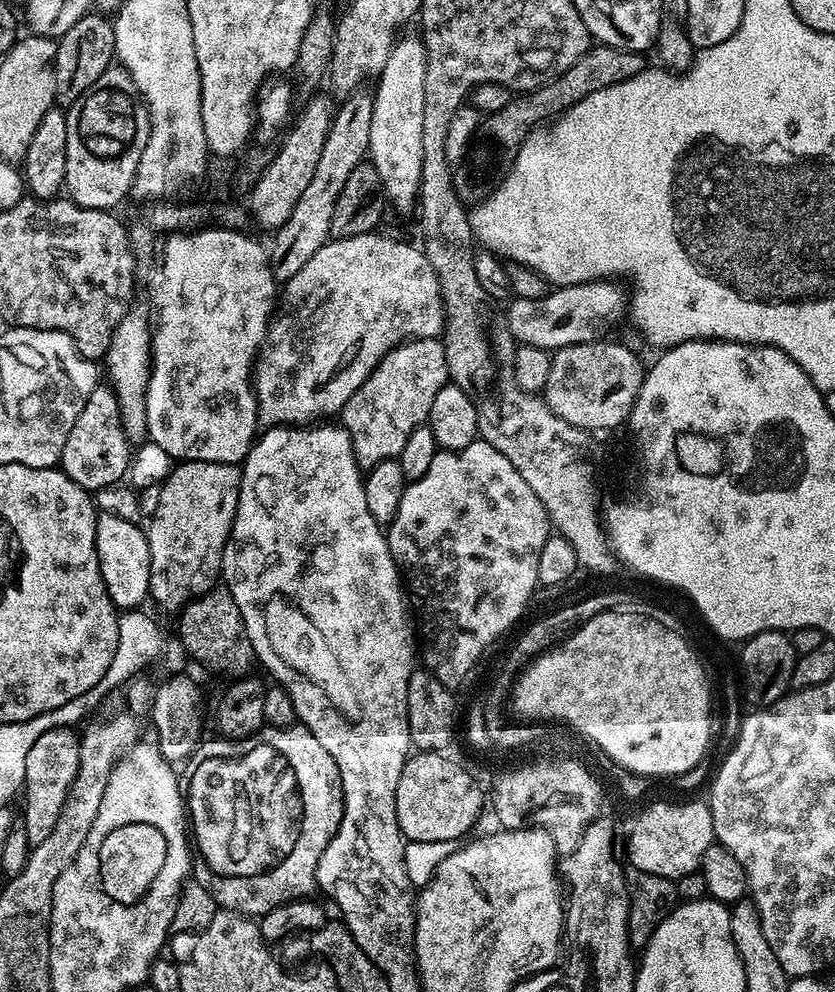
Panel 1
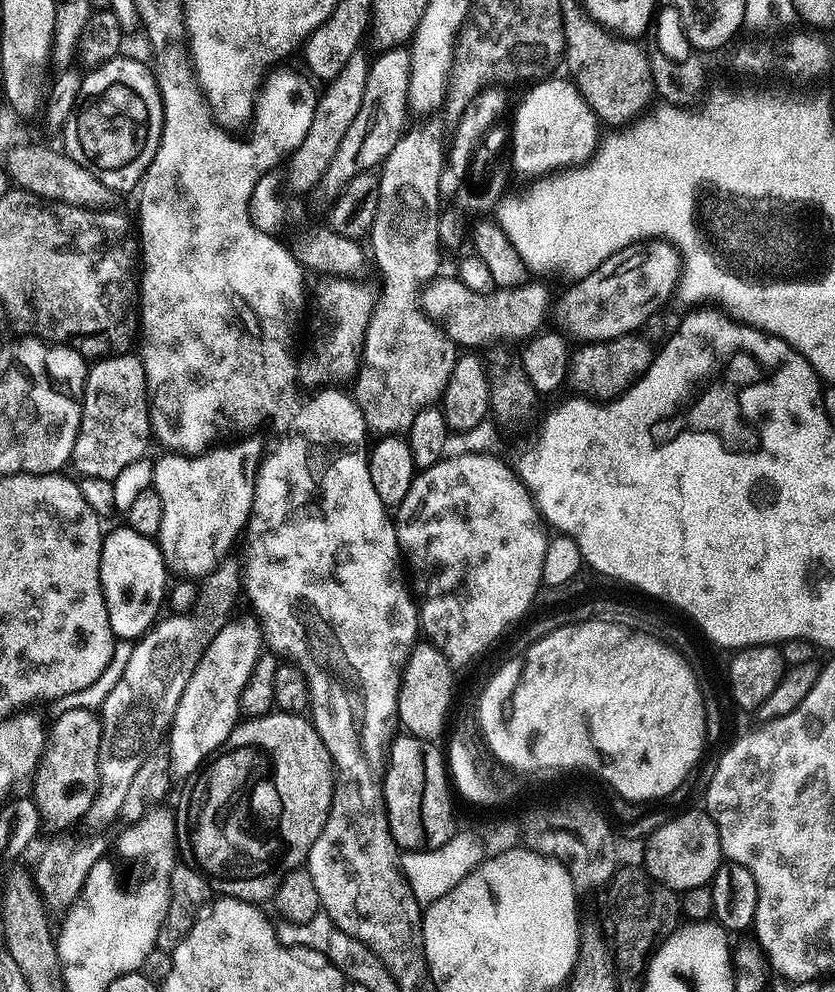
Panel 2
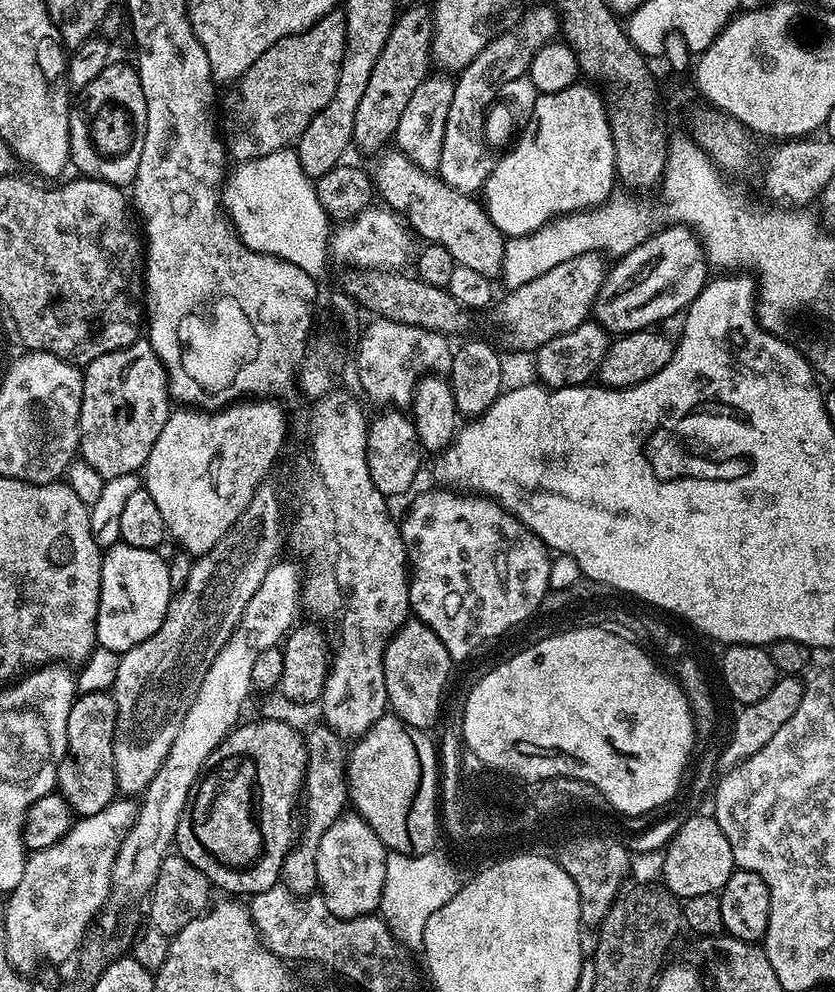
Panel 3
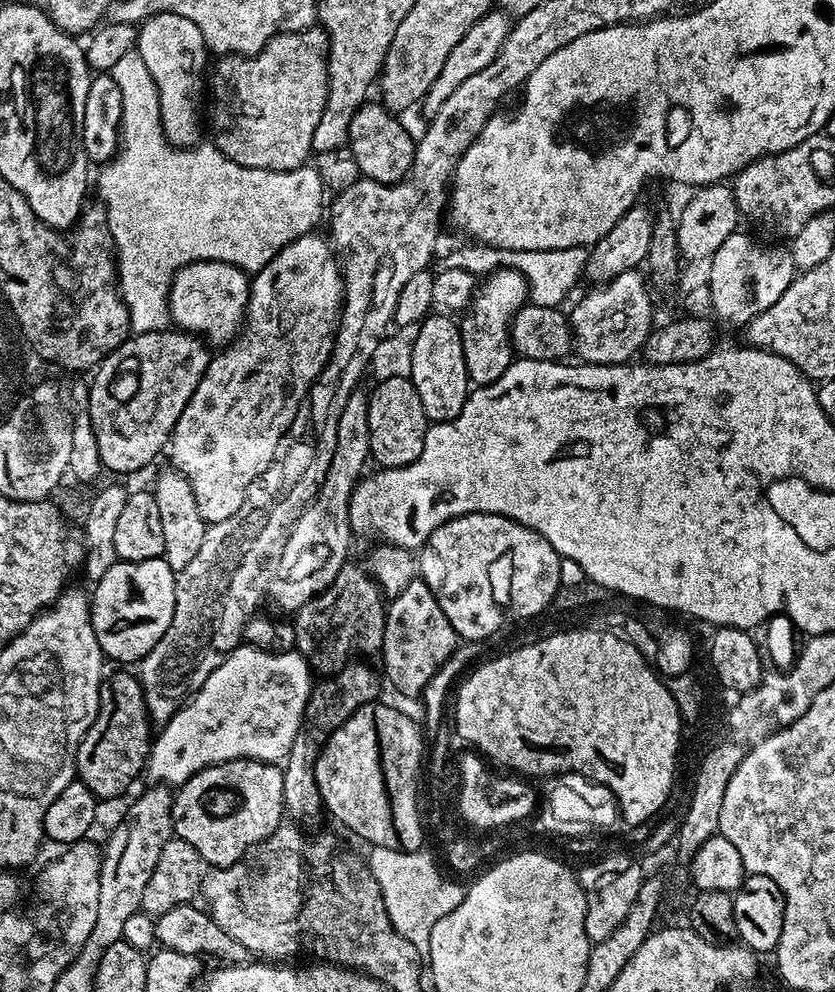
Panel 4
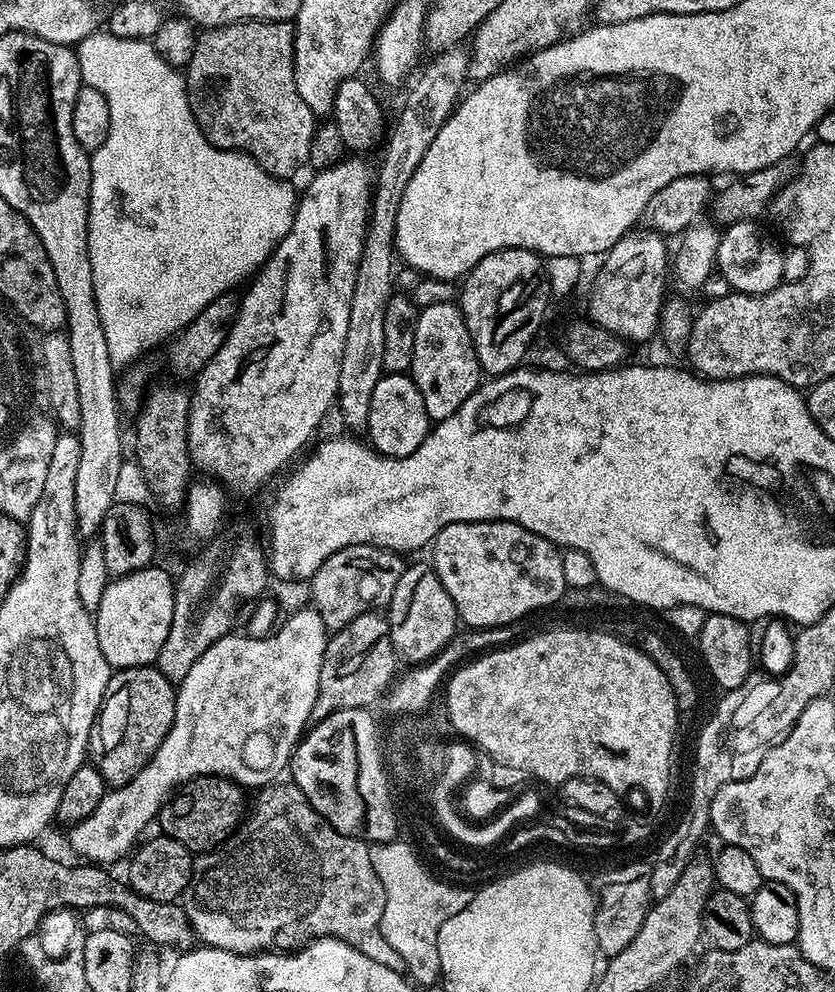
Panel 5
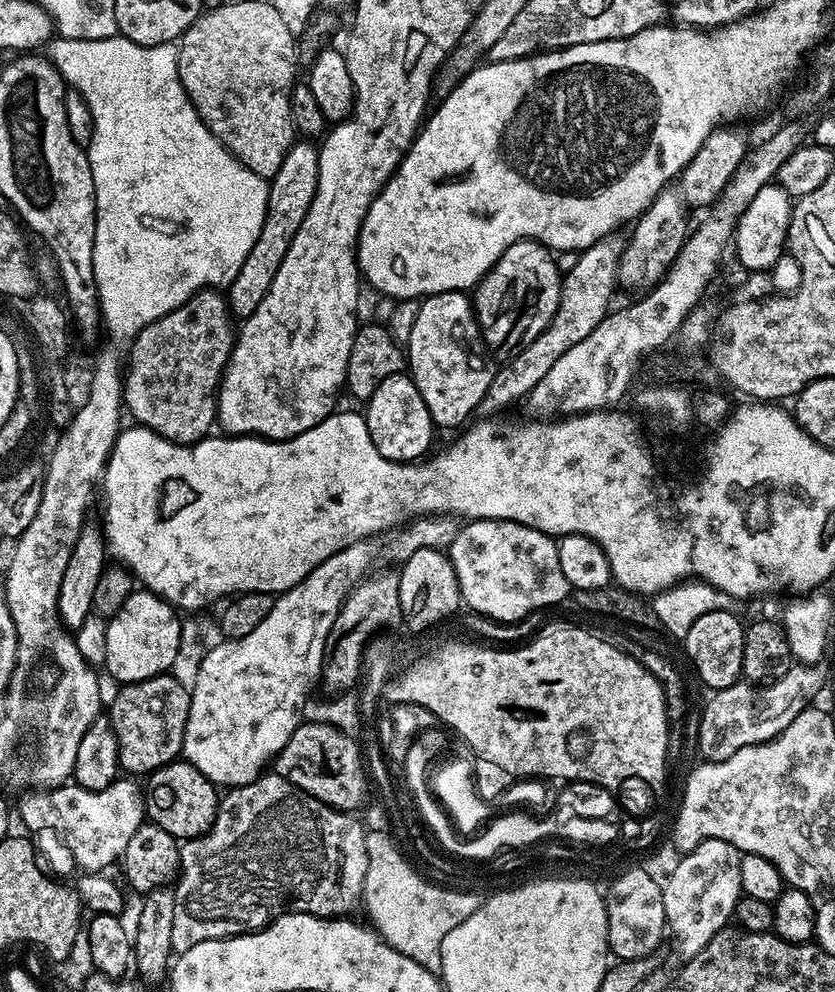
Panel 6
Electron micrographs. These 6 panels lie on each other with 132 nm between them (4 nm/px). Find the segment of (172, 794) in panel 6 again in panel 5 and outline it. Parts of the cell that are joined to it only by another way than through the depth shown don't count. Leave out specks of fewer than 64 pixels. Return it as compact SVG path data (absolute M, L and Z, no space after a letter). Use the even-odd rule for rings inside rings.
M197 776L183 785L160 809L159 831L182 842L193 853L203 854L218 844L223 844L235 833L240 821L245 819L245 789L222 776Z

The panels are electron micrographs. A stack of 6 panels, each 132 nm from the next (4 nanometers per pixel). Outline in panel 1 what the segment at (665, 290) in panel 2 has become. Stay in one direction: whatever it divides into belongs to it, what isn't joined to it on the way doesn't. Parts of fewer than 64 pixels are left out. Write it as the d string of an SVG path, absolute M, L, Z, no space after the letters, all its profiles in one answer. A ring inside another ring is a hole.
M595 280L585 284L566 284L549 291L548 295L537 300L518 300L513 299L506 308L506 319L508 328L512 336L516 339L517 345L529 344L539 348L555 350L565 348L571 344L590 344L597 338L604 338L609 335L608 332L620 319L625 319L626 313L630 308L630 300L619 288L619 283L612 280Z

